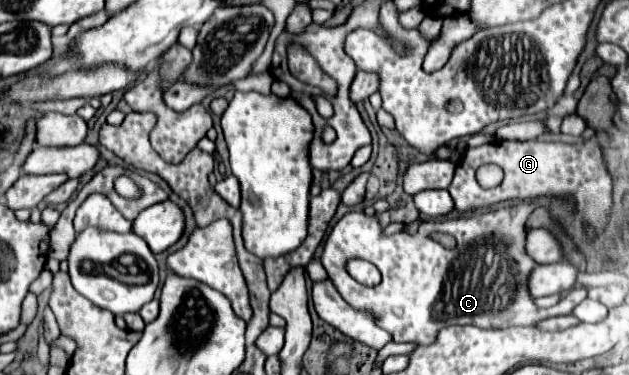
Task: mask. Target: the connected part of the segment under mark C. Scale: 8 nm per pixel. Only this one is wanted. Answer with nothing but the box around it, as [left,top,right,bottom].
[321,203,583,345]

